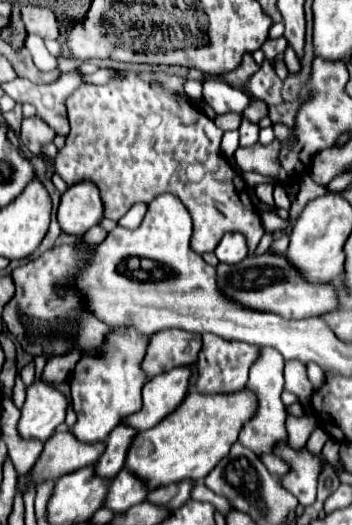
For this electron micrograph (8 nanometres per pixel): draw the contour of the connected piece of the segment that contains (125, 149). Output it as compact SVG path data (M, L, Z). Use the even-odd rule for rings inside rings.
M126 71L122 79L114 79L106 85L82 83L66 101L70 135L64 149L60 149L56 155L56 171L68 185L80 179L92 179L102 193L106 217L114 221L124 217L134 203L150 203L160 193L174 193L192 215L194 231L190 247L196 253L214 251L224 233L238 231L246 235L252 255L260 237L264 235L260 215L250 203L244 179L230 167L230 163L220 151L220 137L224 131L218 129L214 121L210 121L200 109L194 109L184 101L176 101L170 95L172 91L182 93L184 81L184 77L166 73ZM156 83L164 83L164 89L160 89Z

